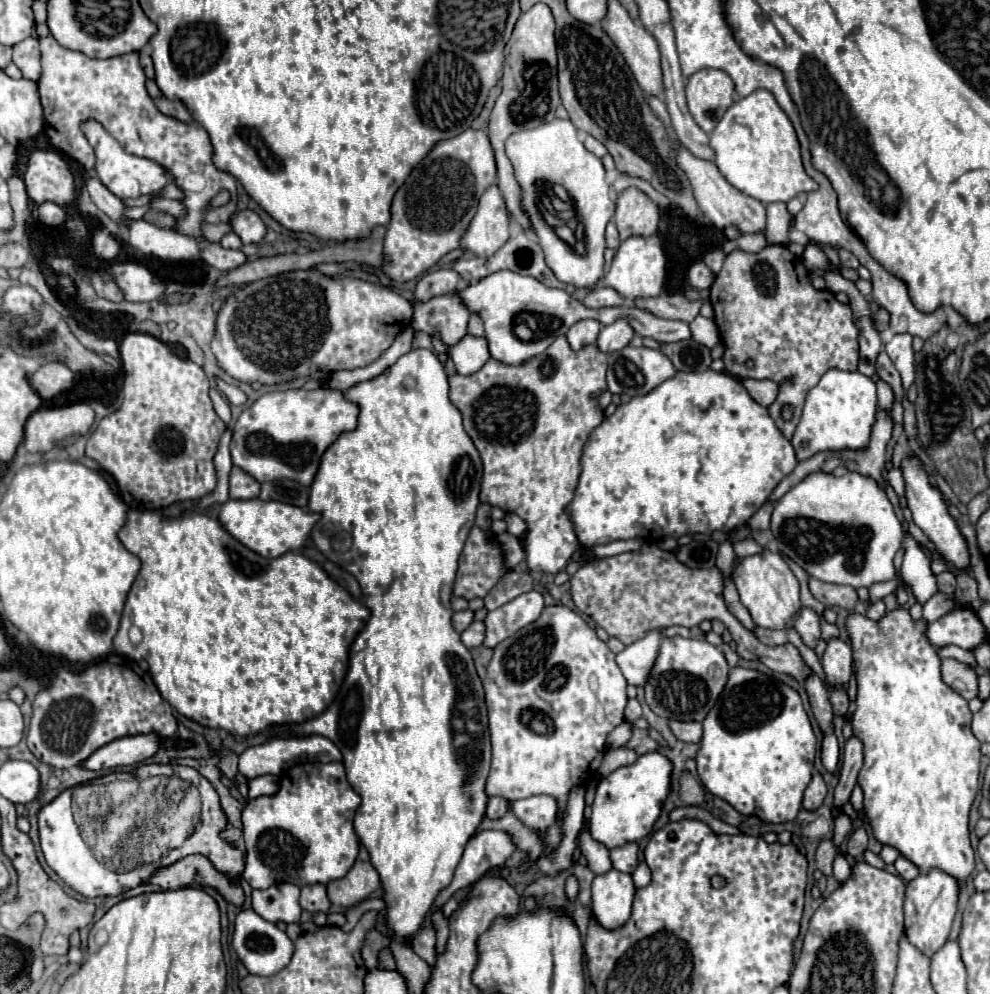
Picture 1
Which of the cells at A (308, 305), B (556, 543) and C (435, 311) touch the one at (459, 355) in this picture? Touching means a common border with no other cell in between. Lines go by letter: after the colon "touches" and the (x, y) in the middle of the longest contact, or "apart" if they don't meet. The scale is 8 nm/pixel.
A: apart
B: touches (475, 371)
C: touches (459, 339)

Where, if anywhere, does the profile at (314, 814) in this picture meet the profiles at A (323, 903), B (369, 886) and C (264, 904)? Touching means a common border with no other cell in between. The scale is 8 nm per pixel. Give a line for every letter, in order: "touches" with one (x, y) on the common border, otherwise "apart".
A: touches (313, 883)
B: touches (348, 870)
C: touches (276, 883)

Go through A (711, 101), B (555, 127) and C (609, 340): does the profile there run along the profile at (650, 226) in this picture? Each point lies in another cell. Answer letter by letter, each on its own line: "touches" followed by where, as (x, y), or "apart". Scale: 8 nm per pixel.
A: apart
B: touches (615, 208)
C: apart

